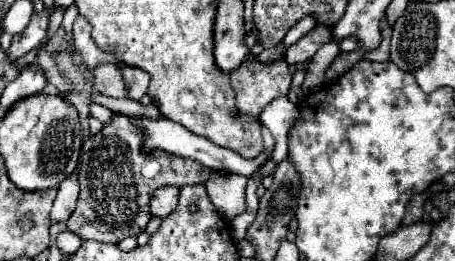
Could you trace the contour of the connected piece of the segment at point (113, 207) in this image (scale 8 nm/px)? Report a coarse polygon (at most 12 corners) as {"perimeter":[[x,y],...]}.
{"perimeter":[[128,116],[82,156],[82,240],[118,244],[152,218],[152,190],[206,184],[196,160],[144,152]]}

